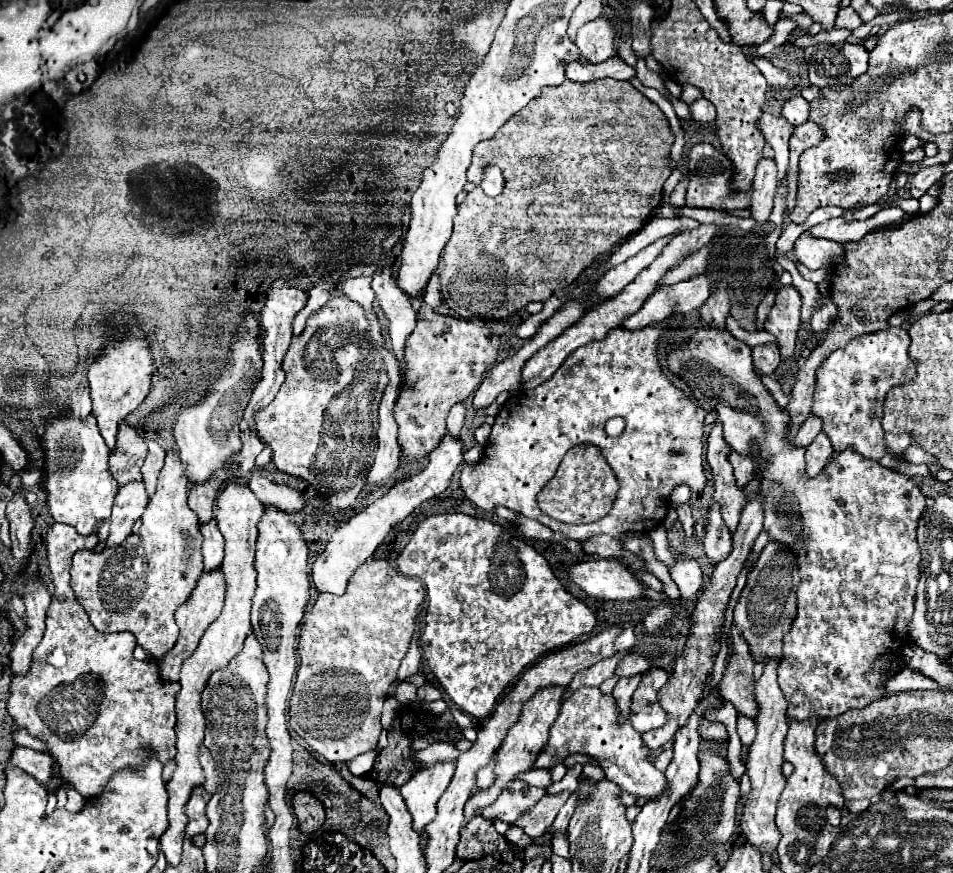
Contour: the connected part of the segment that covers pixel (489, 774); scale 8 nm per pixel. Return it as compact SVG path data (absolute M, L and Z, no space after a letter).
M491 760L487 766L483 766L483 768L479 768L477 770L477 788L483 788L483 790L487 790L487 788L491 788L493 786L493 782L495 782L495 772L493 772L493 768L495 768L495 760Z

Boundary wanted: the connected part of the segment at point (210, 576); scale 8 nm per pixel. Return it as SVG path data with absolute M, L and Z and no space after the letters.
M217 568L217 570L207 572L207 574L201 576L201 580L197 582L197 588L189 596L189 600L175 612L175 620L177 620L177 626L179 626L181 634L179 634L177 644L173 646L173 652L169 652L169 656L165 656L165 660L159 664L161 674L163 674L165 680L171 680L171 682L179 680L179 670L181 670L183 660L189 658L195 652L195 648L197 648L201 636L205 634L207 626L221 614L223 602L225 602L225 578L221 574L221 568Z

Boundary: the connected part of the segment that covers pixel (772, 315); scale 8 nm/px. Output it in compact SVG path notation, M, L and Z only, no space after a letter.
M791 284L783 286L777 290L775 304L765 320L765 330L779 340L783 360L789 360L795 352L797 330L801 324L799 308L801 308L801 294L797 292L797 288Z

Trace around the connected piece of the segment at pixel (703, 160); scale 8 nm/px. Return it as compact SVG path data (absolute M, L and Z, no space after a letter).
M699 142L689 150L687 174L689 186L685 194L685 204L689 208L713 208L713 210L741 210L749 208L749 196L729 196L729 160L721 156L721 150L707 142Z

